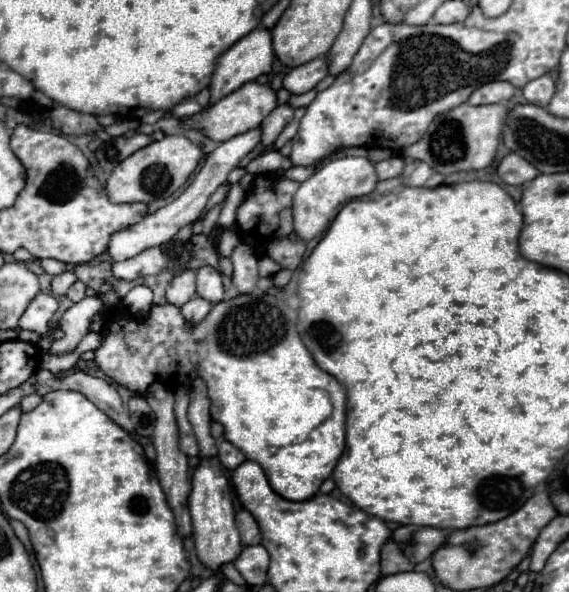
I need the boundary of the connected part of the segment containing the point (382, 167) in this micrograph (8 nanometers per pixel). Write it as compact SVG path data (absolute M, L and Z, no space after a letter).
M393 156L393 158L387 158L387 160L381 160L375 164L375 170L377 170L377 176L381 180L387 180L387 178L395 178L403 172L403 166L405 166L405 160L401 156Z

